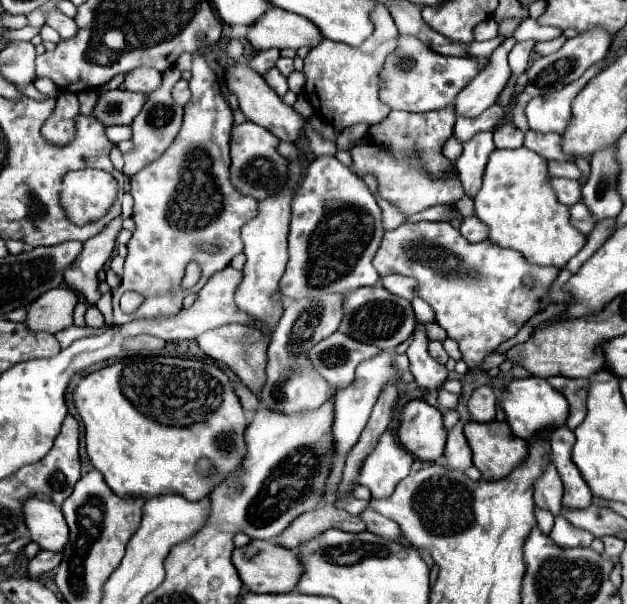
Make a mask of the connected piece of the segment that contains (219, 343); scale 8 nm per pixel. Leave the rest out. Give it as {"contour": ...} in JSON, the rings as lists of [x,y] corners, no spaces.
{"contour":[[[228,324],[198,336],[198,346],[210,358],[224,362],[228,368],[232,368],[234,374],[244,382],[244,386],[248,386],[250,392],[260,398],[262,388],[266,384],[266,348],[268,348],[268,340],[262,332],[256,332],[256,328],[242,324]]]}

